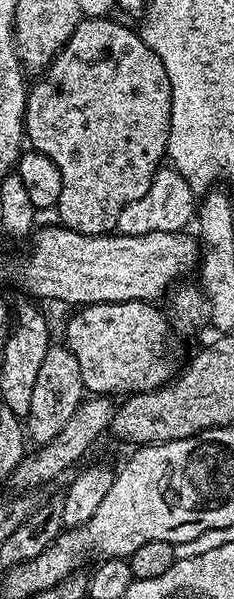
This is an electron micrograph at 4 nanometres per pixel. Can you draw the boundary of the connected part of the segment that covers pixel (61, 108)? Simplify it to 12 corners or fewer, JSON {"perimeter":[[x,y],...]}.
{"perimeter":[[79,20],[27,92],[59,223],[114,232],[167,154],[161,57]]}

